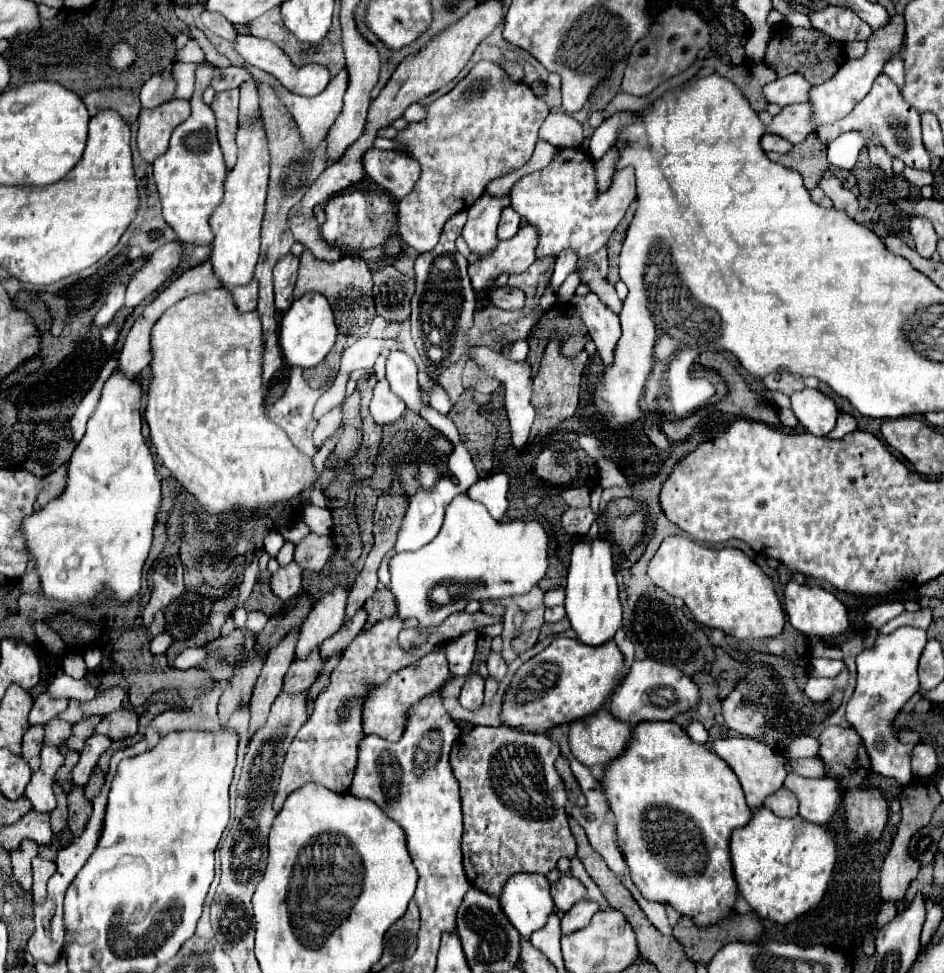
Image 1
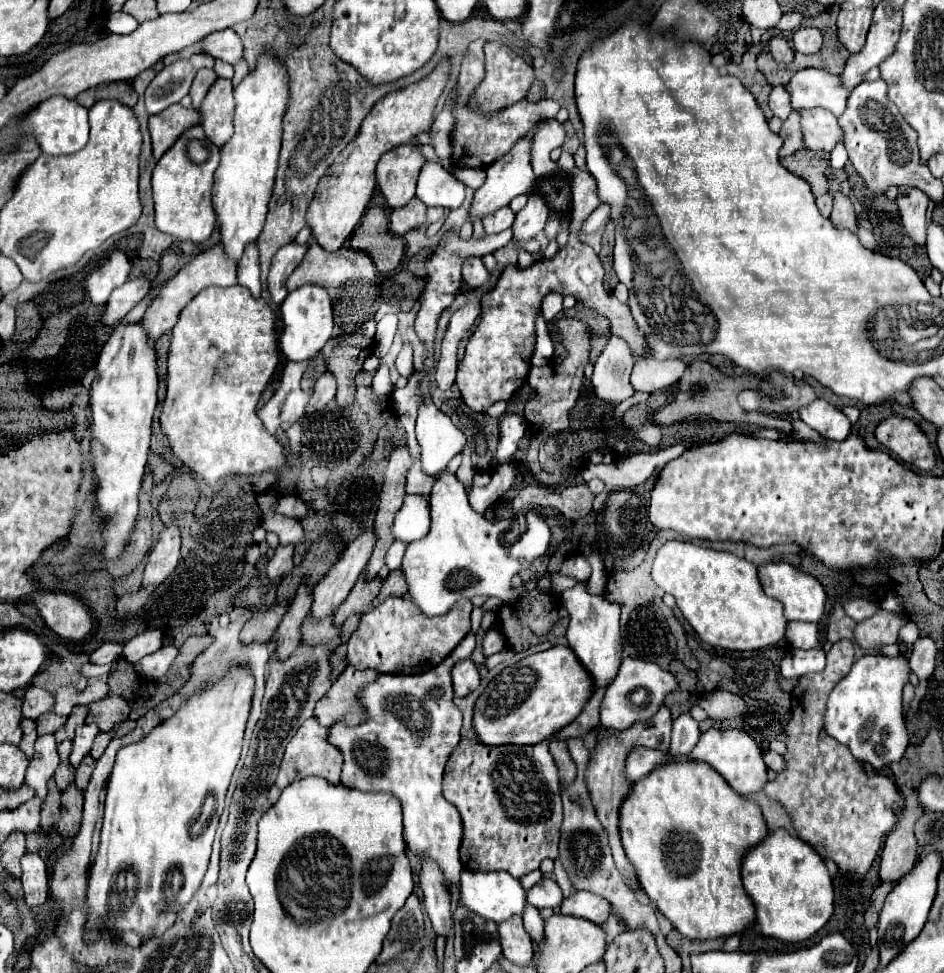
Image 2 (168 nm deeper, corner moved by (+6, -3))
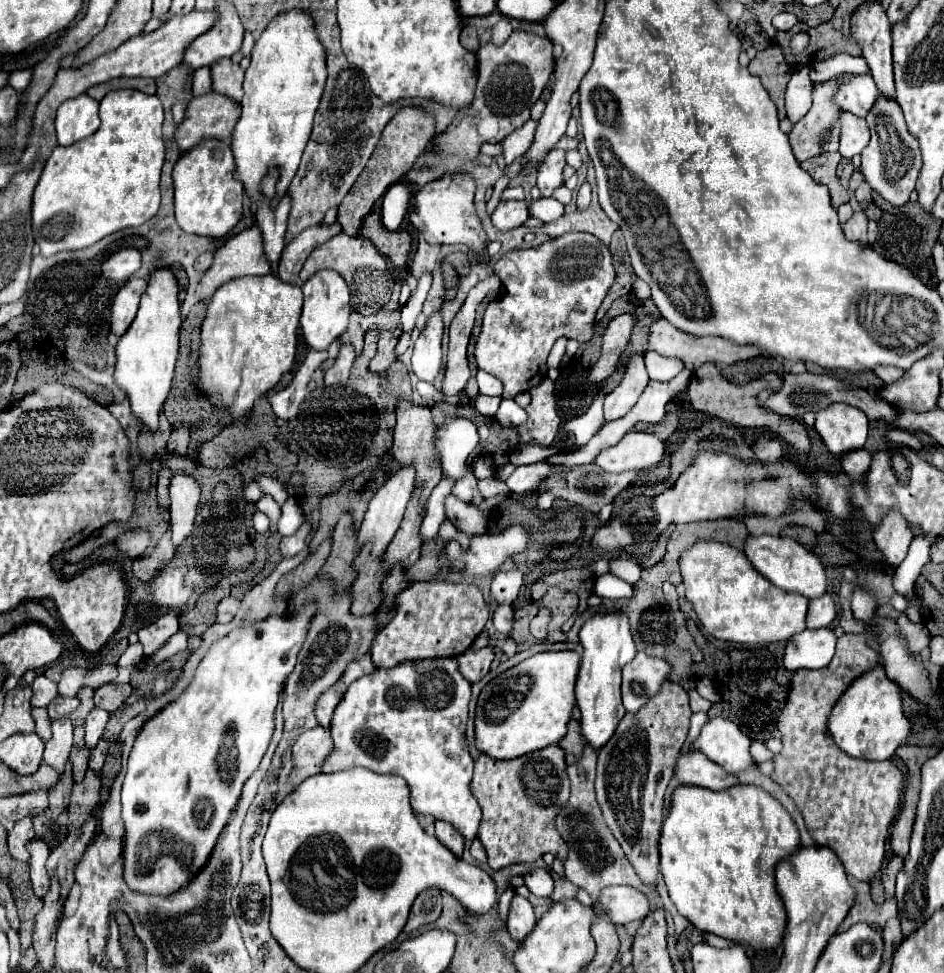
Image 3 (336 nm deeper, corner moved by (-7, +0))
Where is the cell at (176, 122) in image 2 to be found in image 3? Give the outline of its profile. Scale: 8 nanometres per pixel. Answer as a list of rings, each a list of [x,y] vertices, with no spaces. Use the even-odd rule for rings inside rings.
[[[215,91],[205,97],[193,97],[185,111],[185,119],[175,127],[179,151],[185,153],[207,137],[223,141],[229,139],[237,123],[237,115],[241,115],[239,105]]]

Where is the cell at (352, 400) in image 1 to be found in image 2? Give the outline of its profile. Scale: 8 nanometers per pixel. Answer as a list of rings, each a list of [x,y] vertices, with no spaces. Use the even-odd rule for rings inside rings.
[[[340,332],[338,340],[334,354],[328,358],[328,368],[338,380],[336,402],[348,406],[354,402],[354,376],[362,370],[364,360],[374,352],[374,340],[366,338],[362,332]]]

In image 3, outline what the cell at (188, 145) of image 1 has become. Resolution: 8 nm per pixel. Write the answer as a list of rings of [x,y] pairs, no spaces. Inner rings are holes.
[[[205,139],[191,151],[183,153],[173,167],[175,219],[185,233],[223,237],[243,215],[241,183],[233,179],[233,153],[227,141]]]

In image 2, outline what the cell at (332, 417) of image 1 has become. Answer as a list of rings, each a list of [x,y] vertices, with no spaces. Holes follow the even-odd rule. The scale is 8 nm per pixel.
[[[326,370],[318,380],[316,380],[316,386],[314,386],[314,394],[308,402],[308,408],[306,412],[312,414],[314,410],[322,410],[330,400],[334,400],[336,396],[336,378],[330,370]]]

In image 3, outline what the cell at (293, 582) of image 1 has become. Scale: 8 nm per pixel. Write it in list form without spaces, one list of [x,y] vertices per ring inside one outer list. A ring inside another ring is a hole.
[[[303,523],[295,535],[291,535],[289,539],[281,539],[281,555],[285,559],[289,557],[295,557],[297,553],[301,553],[305,547],[307,547],[307,535],[311,531],[311,525],[309,523]]]

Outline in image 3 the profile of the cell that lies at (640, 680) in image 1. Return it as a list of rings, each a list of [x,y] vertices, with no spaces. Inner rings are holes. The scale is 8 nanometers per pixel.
[[[643,651],[623,667],[623,705],[627,713],[637,713],[667,681],[671,665],[665,659],[649,657]]]

